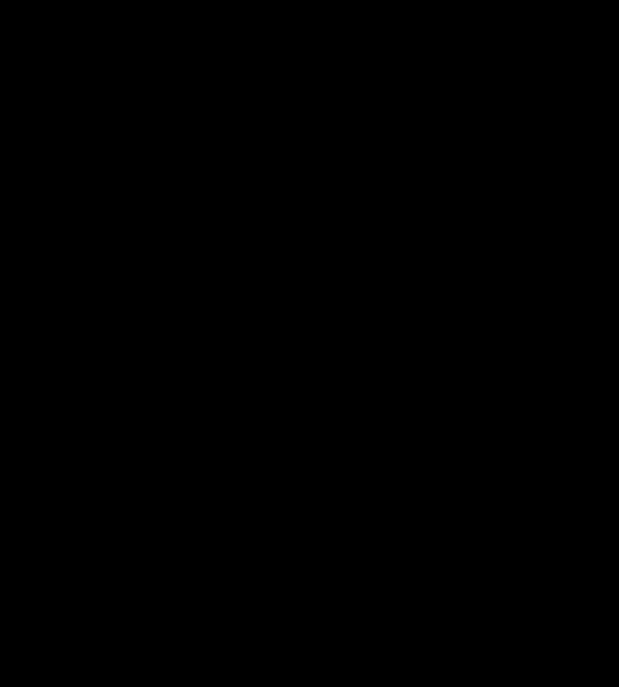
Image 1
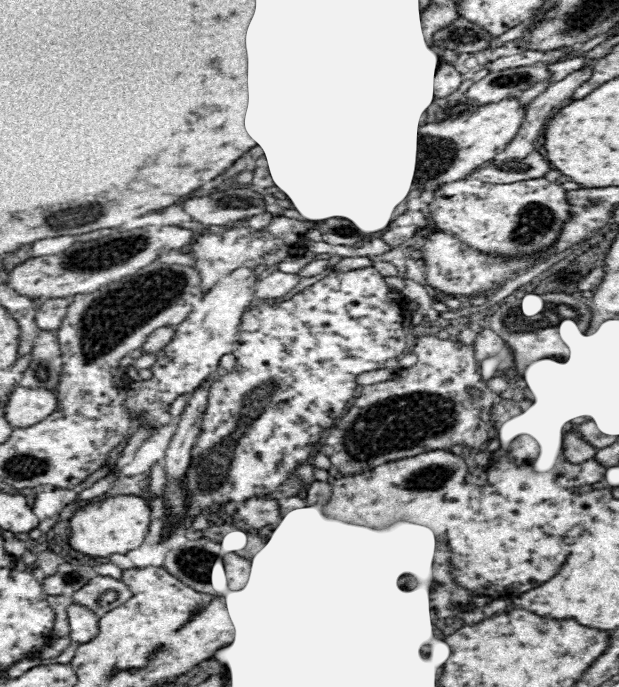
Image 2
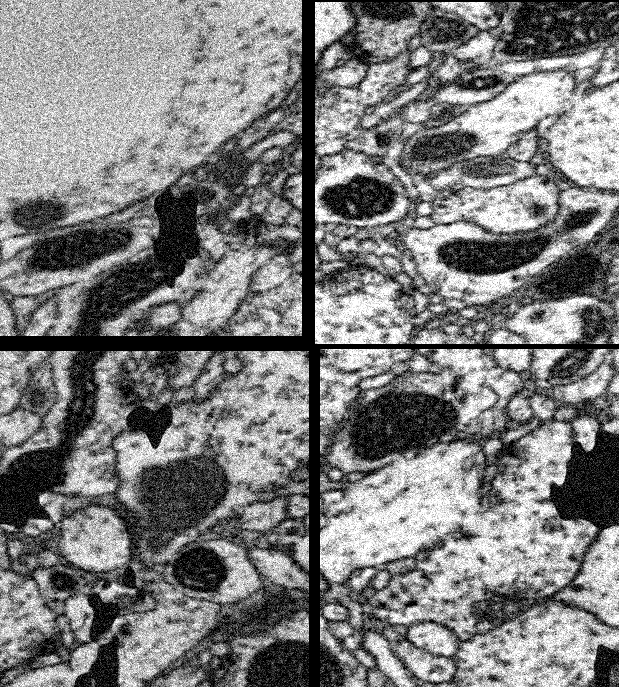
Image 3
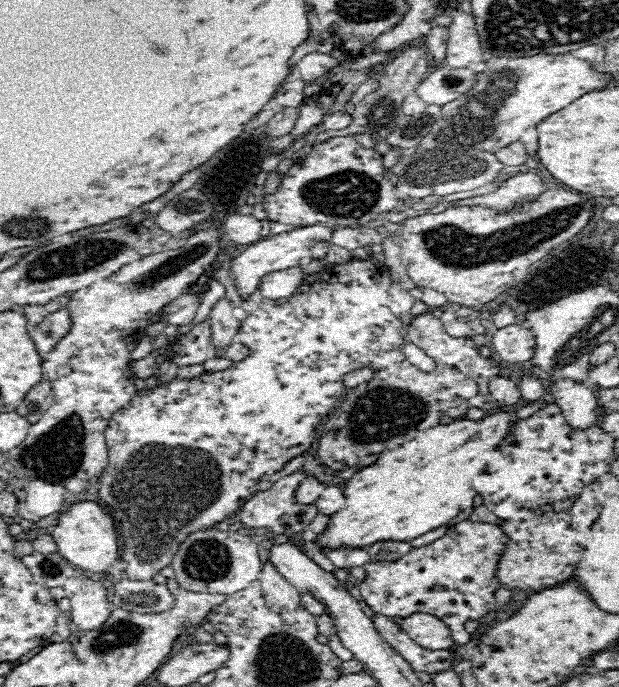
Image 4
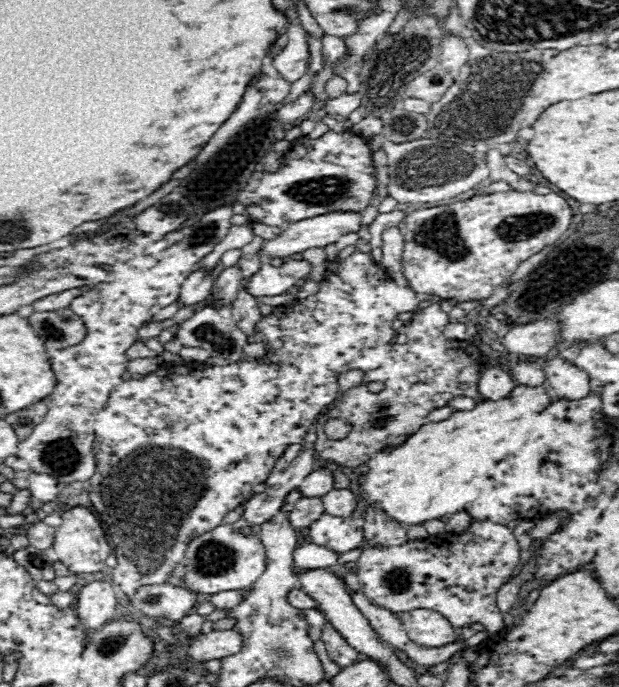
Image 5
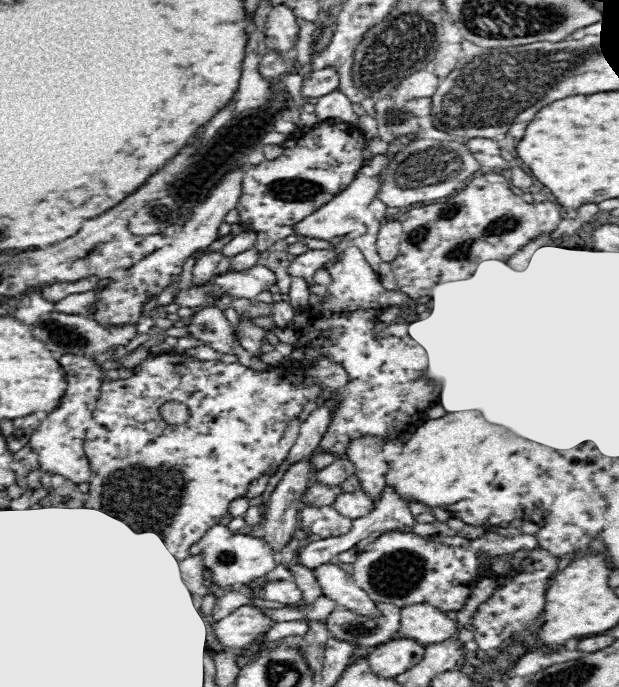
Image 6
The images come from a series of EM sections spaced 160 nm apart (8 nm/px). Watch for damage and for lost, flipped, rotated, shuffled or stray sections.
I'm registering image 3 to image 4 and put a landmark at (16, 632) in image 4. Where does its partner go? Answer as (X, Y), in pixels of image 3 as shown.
(15, 639)

